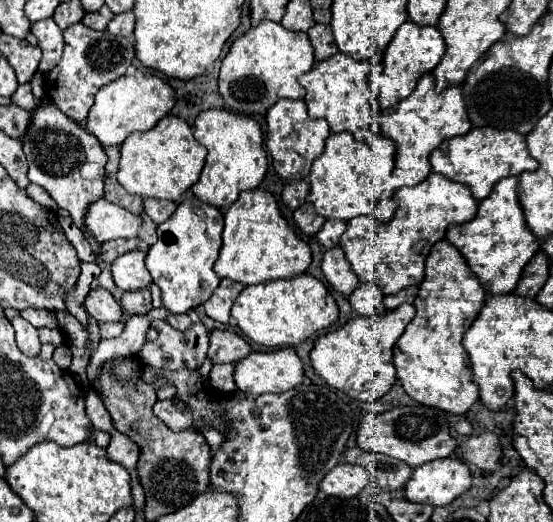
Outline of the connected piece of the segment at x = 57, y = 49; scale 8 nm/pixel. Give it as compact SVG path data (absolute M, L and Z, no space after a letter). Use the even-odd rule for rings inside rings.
M47 18L47 20L35 22L31 26L31 32L35 34L37 46L43 52L43 58L39 62L39 70L41 72L53 70L63 54L63 30L57 24L53 24L53 18Z

